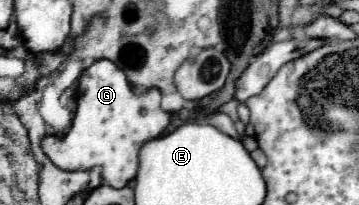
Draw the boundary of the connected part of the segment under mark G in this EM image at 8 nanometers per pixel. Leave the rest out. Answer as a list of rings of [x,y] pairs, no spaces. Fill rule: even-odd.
[[[111,60],[93,62],[79,78],[75,92],[77,110],[67,134],[45,136],[43,152],[61,170],[101,170],[105,184],[123,188],[137,174],[139,148],[169,126],[173,114],[161,108],[161,92],[157,88],[137,92],[123,70]]]

